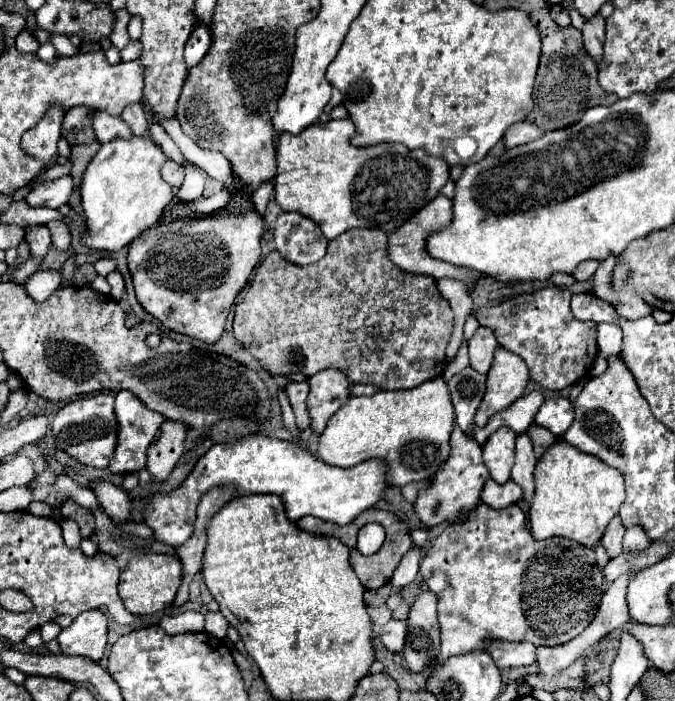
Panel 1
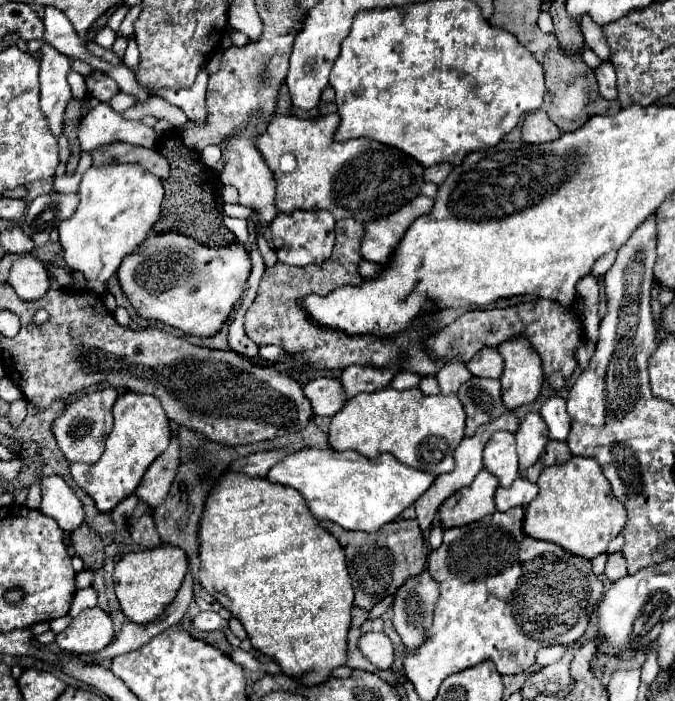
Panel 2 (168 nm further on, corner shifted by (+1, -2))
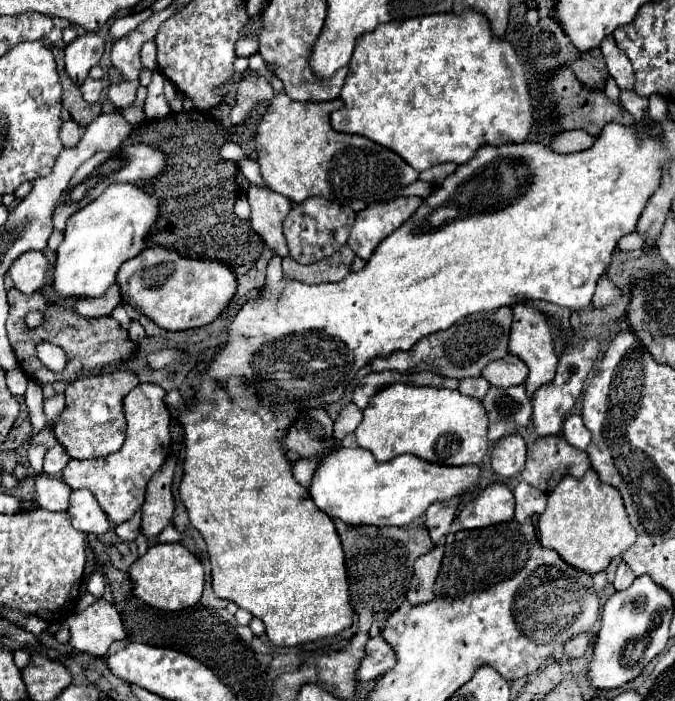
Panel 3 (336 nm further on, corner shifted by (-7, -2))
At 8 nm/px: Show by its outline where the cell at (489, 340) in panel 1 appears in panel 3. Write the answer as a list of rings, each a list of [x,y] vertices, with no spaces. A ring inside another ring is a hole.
[[[508,353],[500,361],[488,363],[488,367],[482,371],[482,377],[486,377],[486,381],[490,385],[504,387],[504,389],[524,383],[526,375],[528,375],[526,363],[522,359],[518,359],[516,355],[512,355],[512,353]]]

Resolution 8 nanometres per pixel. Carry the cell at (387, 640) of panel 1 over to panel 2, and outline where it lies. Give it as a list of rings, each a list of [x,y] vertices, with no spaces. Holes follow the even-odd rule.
[[[366,633],[360,641],[360,649],[364,657],[378,669],[388,669],[394,663],[394,643],[386,633]]]

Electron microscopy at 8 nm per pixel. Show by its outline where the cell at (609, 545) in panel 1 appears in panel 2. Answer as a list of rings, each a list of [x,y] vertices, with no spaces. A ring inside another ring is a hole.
[[[620,551],[616,553],[610,553],[608,555],[608,563],[606,563],[606,577],[610,581],[618,581],[626,575],[626,563],[624,563],[624,555]]]

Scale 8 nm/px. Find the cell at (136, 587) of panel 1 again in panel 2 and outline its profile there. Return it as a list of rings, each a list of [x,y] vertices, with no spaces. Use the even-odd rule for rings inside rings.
[[[160,545],[148,551],[124,555],[114,569],[114,579],[116,579],[114,585],[122,613],[134,623],[154,621],[164,613],[164,609],[176,597],[176,591],[180,589],[186,571],[188,571],[186,553],[174,545]]]

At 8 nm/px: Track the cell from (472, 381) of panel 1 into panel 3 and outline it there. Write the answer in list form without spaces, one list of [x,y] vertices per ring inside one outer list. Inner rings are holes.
[[[524,385],[508,389],[490,387],[482,405],[490,419],[488,439],[492,443],[504,435],[532,425],[532,399],[528,397]]]

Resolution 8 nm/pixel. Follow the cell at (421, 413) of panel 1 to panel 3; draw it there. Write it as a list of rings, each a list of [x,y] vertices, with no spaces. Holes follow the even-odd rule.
[[[394,383],[388,389],[378,391],[372,397],[372,403],[364,409],[364,421],[354,431],[358,445],[368,449],[378,461],[390,461],[400,453],[418,455],[430,463],[440,465],[468,465],[468,463],[482,463],[490,441],[488,441],[488,415],[480,401],[466,397],[452,389],[438,389],[438,387],[414,387],[404,383]]]

